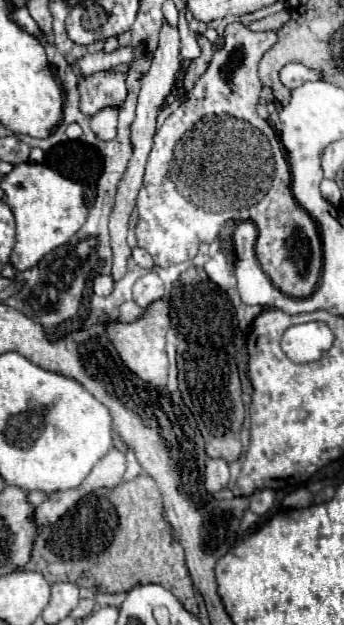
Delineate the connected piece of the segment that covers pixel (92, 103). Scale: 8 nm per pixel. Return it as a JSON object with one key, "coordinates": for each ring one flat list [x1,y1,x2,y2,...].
{"coordinates":[[99,71,79,81,79,107,87,117,93,117,105,107,121,107,127,93,127,73]]}

